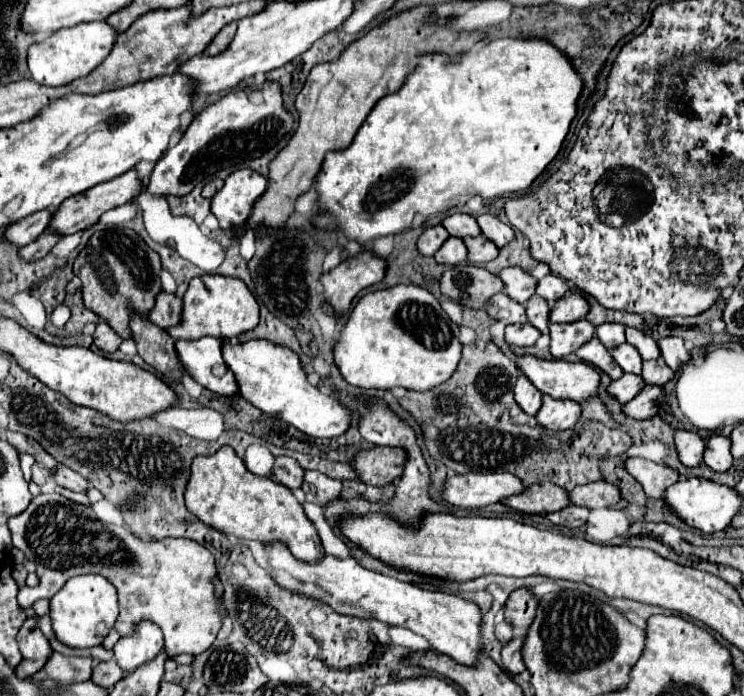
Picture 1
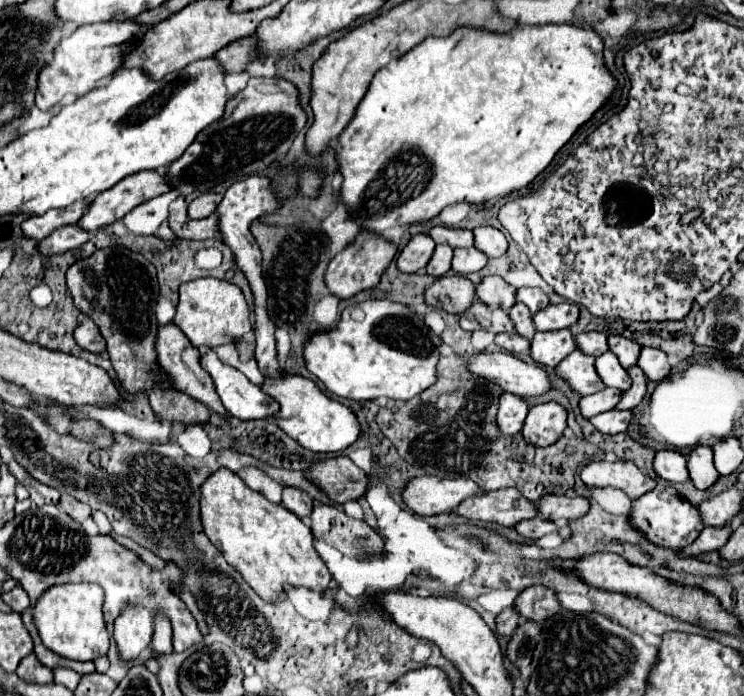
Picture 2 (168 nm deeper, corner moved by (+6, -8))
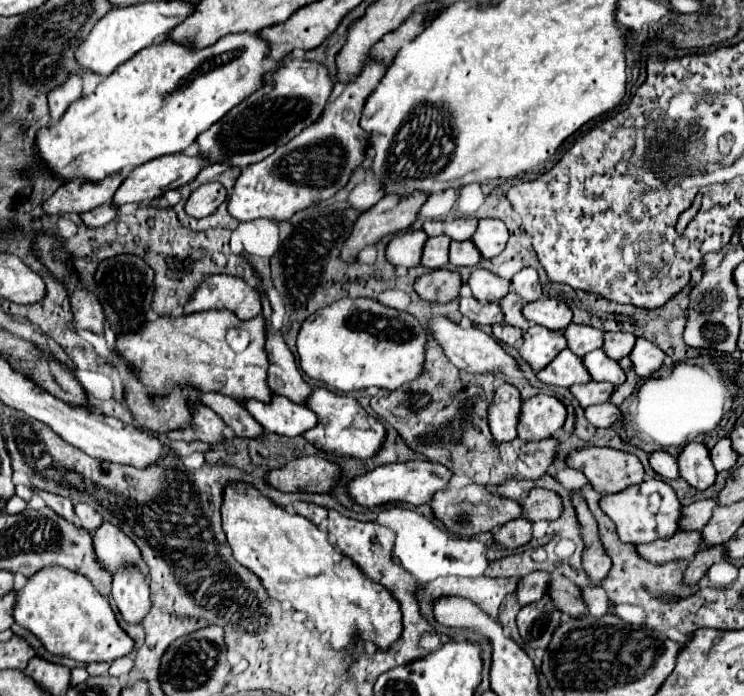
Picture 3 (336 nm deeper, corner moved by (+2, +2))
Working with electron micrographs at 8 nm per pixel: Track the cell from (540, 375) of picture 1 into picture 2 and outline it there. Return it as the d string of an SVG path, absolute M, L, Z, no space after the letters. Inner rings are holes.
M480 352L466 358L466 370L478 378L498 384L504 392L516 396L540 396L550 388L546 372L538 366L530 366L506 352Z

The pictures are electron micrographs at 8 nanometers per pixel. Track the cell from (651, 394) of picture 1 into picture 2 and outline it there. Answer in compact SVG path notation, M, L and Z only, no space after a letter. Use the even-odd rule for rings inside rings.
M616 408L590 418L592 426L602 434L620 434L628 428L630 420L632 420L630 410L616 410Z

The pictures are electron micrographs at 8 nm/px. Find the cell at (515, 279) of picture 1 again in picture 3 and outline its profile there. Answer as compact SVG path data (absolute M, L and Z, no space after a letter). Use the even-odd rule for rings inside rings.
M474 270L468 284L474 298L480 302L498 302L510 292L510 280L500 278L490 270Z

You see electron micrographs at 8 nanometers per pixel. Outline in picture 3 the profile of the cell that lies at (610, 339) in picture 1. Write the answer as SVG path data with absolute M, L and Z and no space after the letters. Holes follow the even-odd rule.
M570 324L564 330L564 336L568 340L568 348L578 354L578 356L586 356L588 352L602 348L604 344L604 332L596 330L592 326L580 326L580 324Z

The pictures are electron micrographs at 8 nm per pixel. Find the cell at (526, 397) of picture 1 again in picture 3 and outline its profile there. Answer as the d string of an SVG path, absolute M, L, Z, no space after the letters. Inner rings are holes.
M508 382L500 384L488 416L488 424L494 440L508 442L518 436L518 424L522 414L520 408L522 408L520 392Z

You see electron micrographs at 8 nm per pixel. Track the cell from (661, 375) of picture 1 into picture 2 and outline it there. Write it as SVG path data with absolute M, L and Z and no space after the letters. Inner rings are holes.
M632 366L628 368L628 374L632 378L632 386L624 392L624 398L620 398L618 402L618 410L630 410L634 406L640 404L640 400L644 398L646 394L646 378L644 378L644 372L638 368L638 366Z

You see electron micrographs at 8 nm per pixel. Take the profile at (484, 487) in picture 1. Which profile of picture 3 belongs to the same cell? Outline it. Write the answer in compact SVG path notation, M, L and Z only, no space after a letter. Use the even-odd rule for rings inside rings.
M410 460L402 464L384 464L374 468L372 472L356 476L348 484L348 492L358 504L366 508L380 506L386 502L404 502L404 504L420 506L420 504L428 504L438 490L444 490L450 478L452 478L452 470L448 470L444 464L430 462L430 460Z

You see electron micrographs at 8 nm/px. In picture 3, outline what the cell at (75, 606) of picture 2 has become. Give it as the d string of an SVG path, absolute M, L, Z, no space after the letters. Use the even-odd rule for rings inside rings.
M52 566L52 568L42 568L40 572L36 572L36 576L32 576L28 584L20 590L20 604L16 604L14 608L14 620L20 626L28 628L32 634L36 634L42 640L44 648L48 648L48 652L66 656L84 664L112 662L120 656L130 654L134 648L134 640L118 626L116 616L108 604L108 598L100 596L100 592L92 586L92 582L86 576L68 572L66 568Z

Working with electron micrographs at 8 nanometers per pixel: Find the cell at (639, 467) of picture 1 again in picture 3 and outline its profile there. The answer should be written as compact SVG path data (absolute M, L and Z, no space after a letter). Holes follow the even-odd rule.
M586 446L568 456L568 466L584 472L592 488L600 494L616 494L644 482L644 468L638 456L616 448Z

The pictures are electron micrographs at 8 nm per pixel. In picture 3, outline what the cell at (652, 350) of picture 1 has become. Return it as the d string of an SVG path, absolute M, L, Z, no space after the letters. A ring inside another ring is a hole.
M606 332L604 334L604 352L608 352L610 358L620 360L632 352L636 344L636 336L628 332Z

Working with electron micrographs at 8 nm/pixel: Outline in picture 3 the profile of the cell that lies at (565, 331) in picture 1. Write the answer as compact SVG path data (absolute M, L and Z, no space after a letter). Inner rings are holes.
M530 326L524 334L524 344L520 346L520 356L530 362L538 372L546 368L554 356L566 348L566 338L562 330L548 330L544 326Z

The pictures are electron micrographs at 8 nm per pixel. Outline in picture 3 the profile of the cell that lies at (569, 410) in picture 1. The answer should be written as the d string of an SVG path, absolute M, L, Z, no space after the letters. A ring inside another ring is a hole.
M536 394L522 404L518 438L526 442L552 438L566 420L566 406L548 394Z

